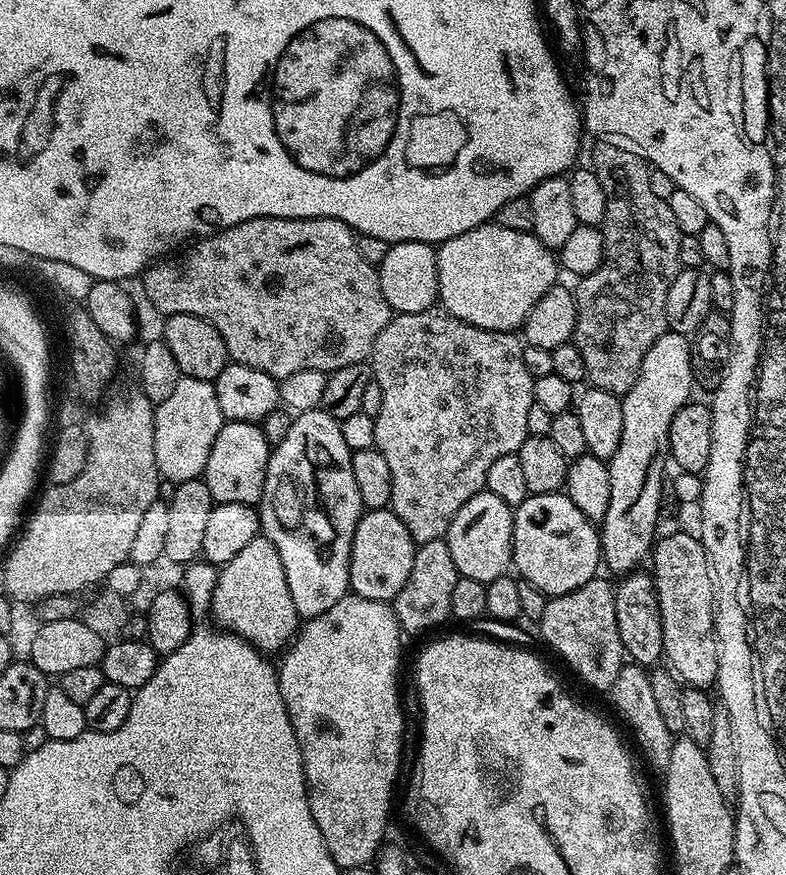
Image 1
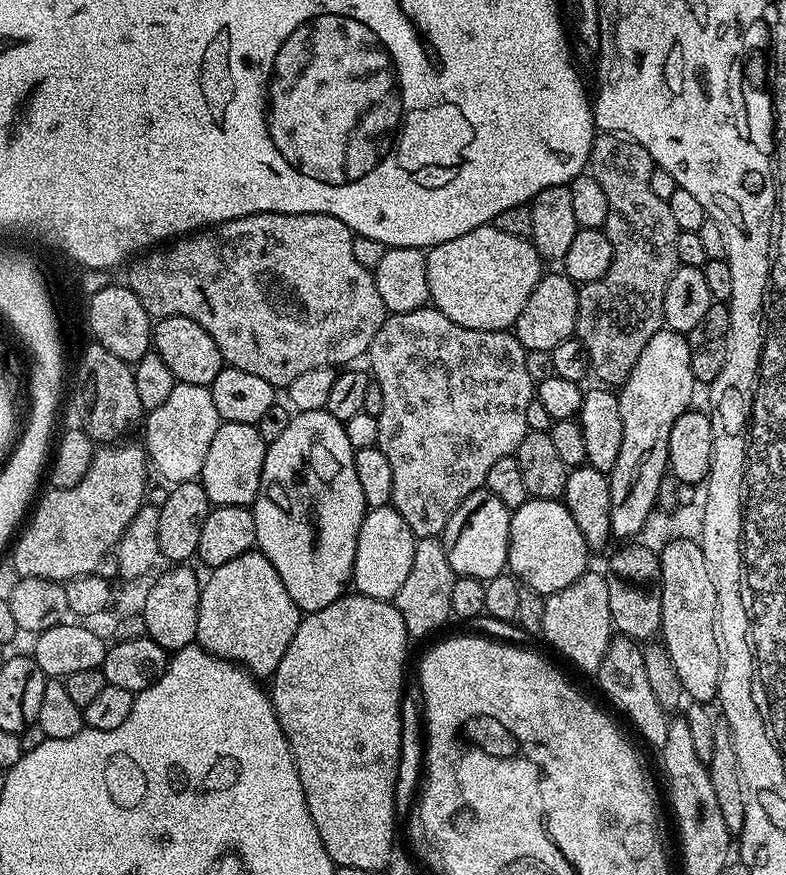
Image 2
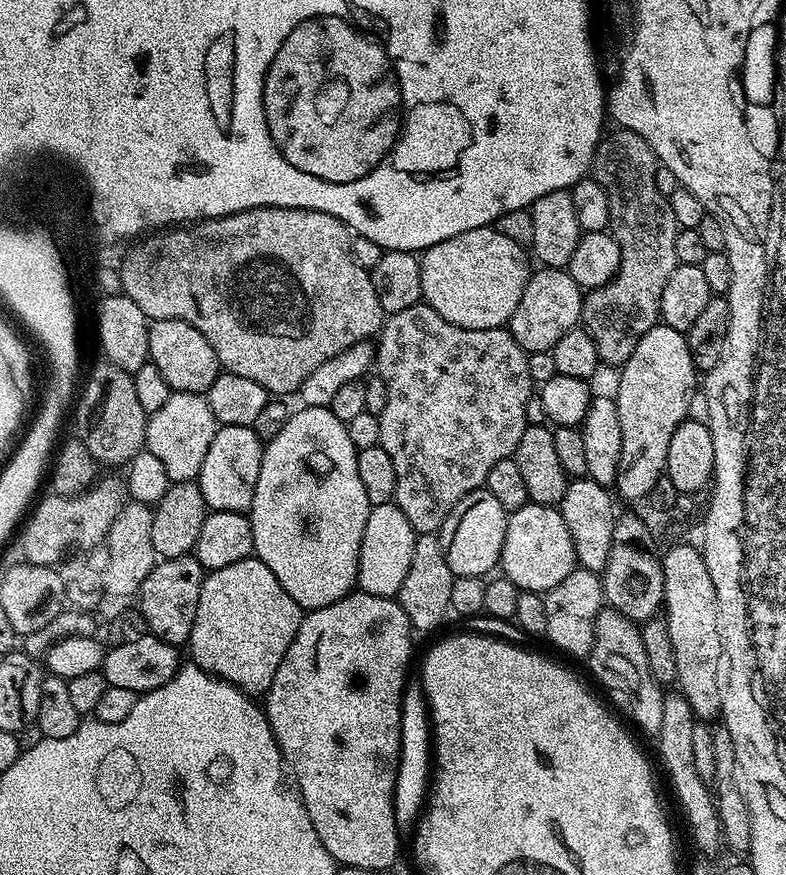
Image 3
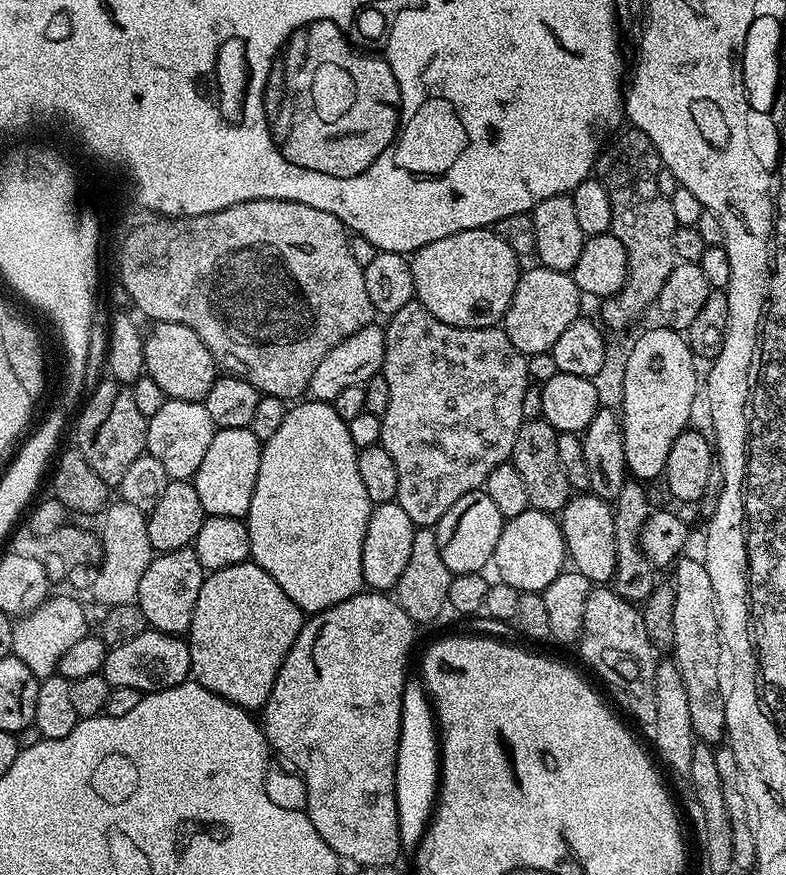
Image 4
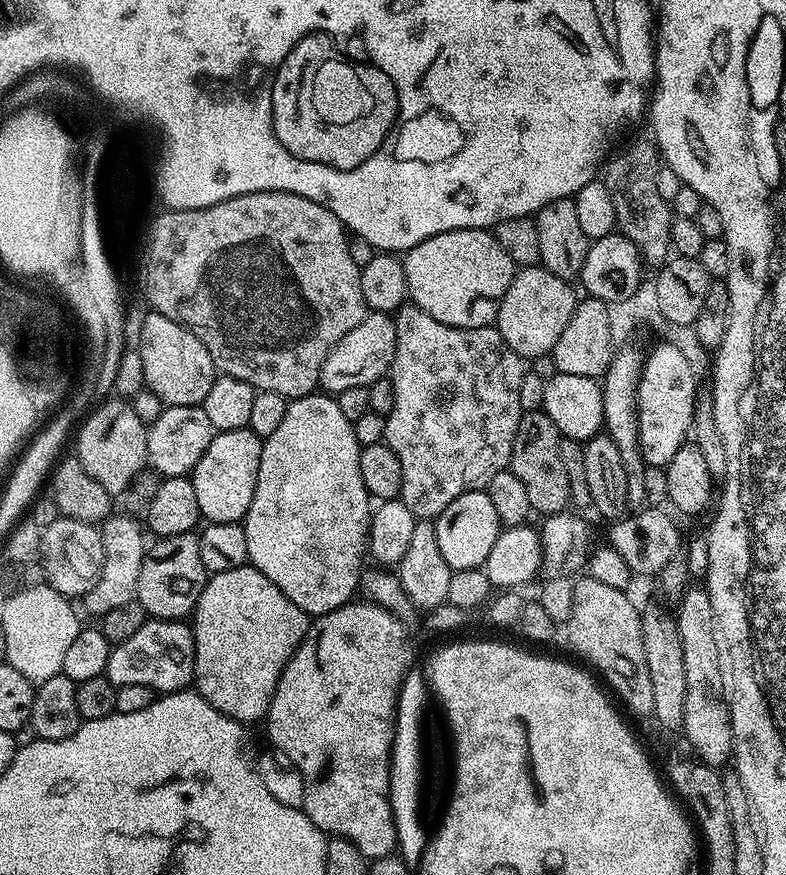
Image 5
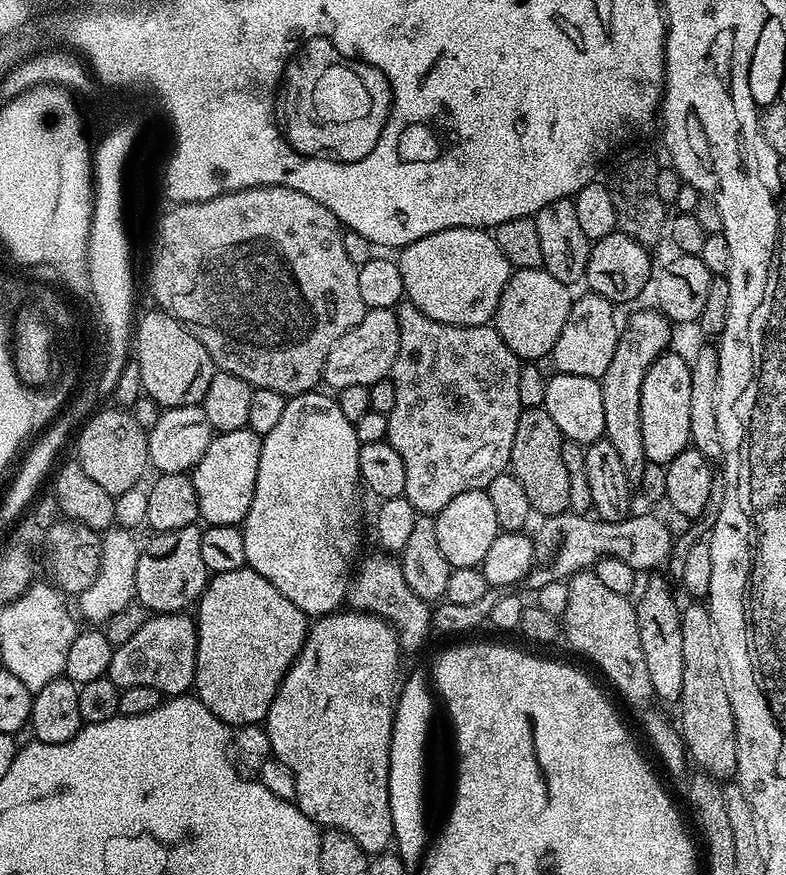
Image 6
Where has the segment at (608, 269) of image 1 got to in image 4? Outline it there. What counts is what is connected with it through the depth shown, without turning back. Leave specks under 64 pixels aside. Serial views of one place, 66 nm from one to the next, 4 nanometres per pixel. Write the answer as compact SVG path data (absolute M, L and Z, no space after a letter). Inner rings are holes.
M621 131L601 151L594 169L595 179L606 186L606 194L610 198L610 232L622 242L628 255L625 284L620 292L601 303L604 305L598 315L599 323L605 329L613 328L616 332L630 327L647 308L649 311L655 305L662 282L670 278L670 270L678 262L674 254L674 234L678 227L674 210L670 210L668 197L658 190L658 170L662 166L660 152L644 132L627 131Z

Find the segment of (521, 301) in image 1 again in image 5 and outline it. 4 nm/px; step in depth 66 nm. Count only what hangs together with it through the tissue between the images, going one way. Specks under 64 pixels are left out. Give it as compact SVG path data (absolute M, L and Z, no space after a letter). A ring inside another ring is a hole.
M463 228L434 234L434 238L426 238L418 242L418 246L408 249L402 259L411 303L438 318L438 322L455 328L487 328L495 325L500 299L506 290L510 290L510 282L518 271L518 265L512 261L510 254L506 254L506 250L502 250L495 235L483 228Z

